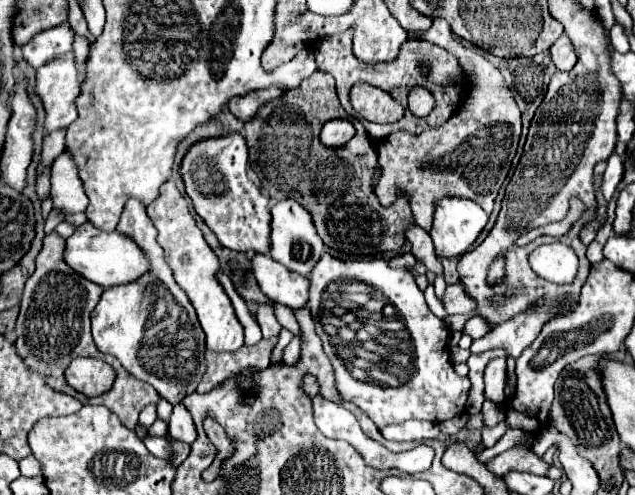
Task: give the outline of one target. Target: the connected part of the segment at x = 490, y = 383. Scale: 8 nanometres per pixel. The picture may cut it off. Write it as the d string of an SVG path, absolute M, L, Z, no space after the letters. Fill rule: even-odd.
M495 358L484 371L484 395L495 403L505 401L507 382L506 358Z

